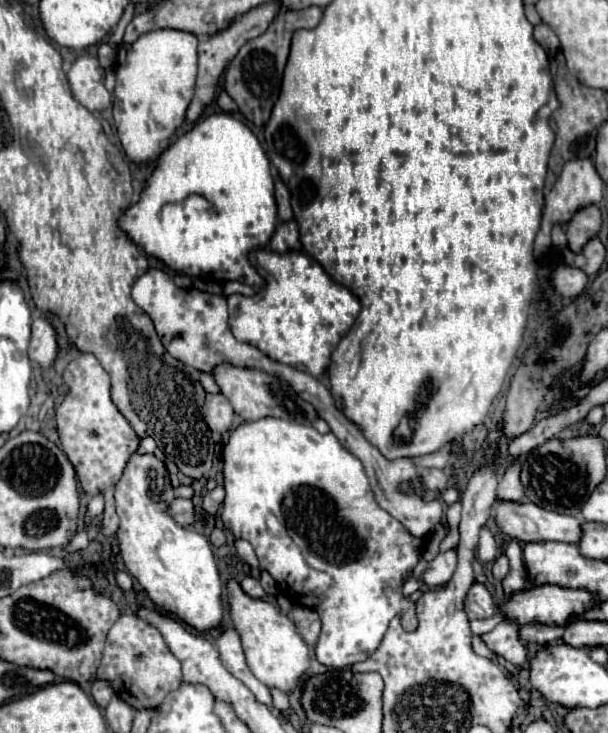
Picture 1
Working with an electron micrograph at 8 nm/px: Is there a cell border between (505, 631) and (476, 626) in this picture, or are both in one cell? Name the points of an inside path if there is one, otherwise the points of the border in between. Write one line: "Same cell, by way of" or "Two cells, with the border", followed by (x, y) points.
Two cells, with the border (481, 636), (482, 634), (488, 634), (488, 632), (494, 630), (494, 628), (498, 624), (500, 624), (500, 622), (504, 622), (504, 620), (507, 619)

